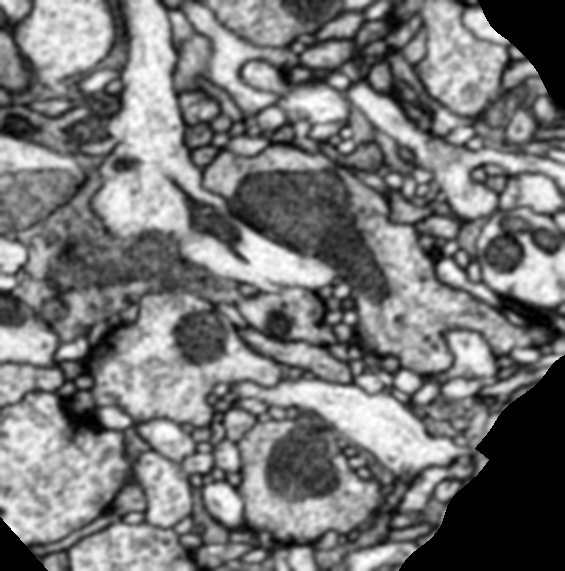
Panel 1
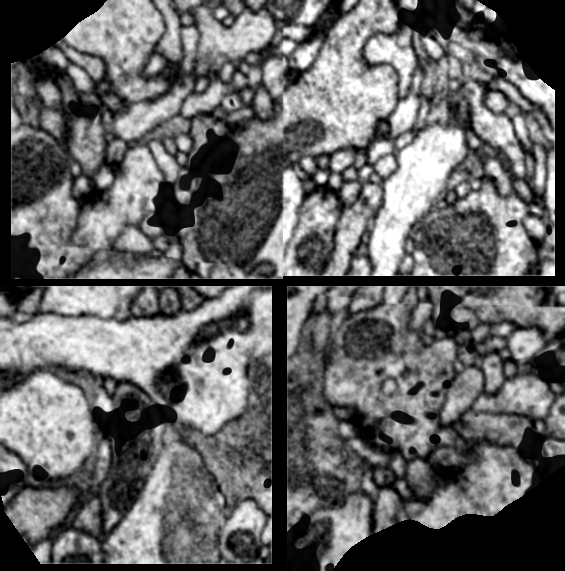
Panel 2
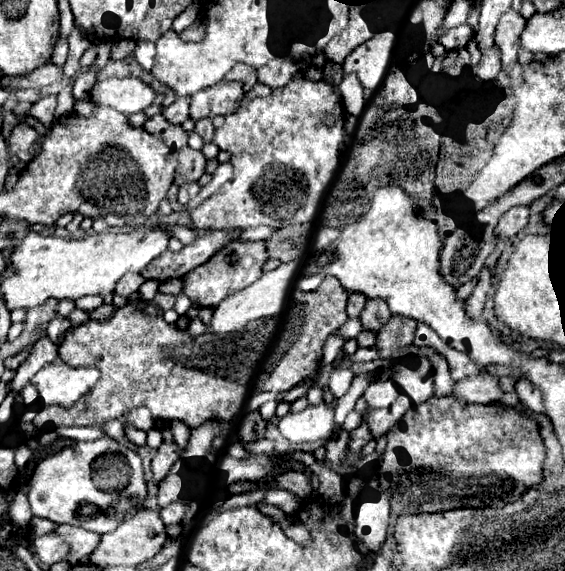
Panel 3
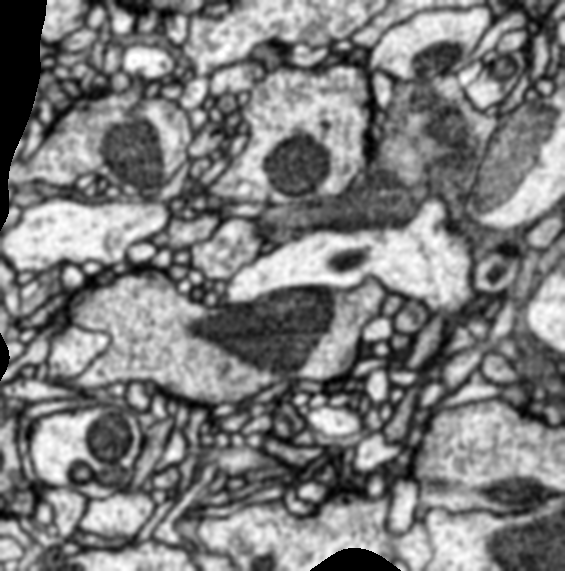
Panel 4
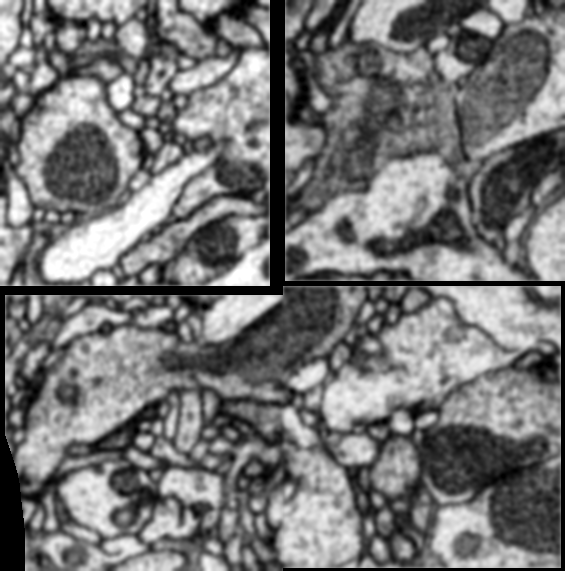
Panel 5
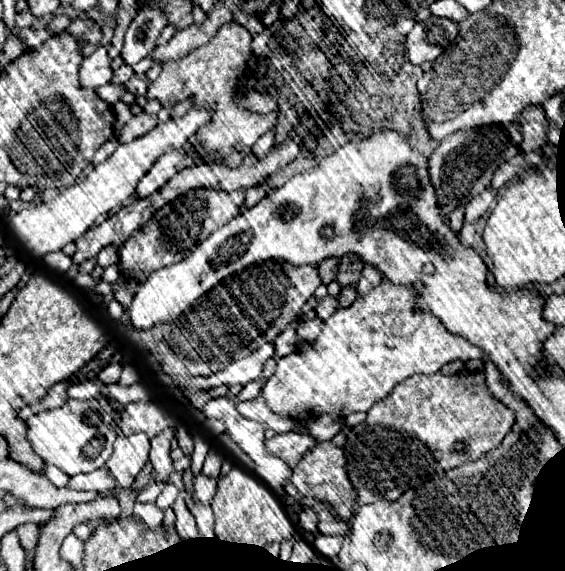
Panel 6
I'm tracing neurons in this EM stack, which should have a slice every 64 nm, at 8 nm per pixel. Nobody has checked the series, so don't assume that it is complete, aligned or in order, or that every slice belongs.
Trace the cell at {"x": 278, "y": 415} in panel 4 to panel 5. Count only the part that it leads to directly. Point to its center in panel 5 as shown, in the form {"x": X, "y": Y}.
{"x": 269, "y": 420}

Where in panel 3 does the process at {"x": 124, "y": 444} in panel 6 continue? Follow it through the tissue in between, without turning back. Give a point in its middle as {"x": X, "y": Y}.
{"x": 136, "y": 541}

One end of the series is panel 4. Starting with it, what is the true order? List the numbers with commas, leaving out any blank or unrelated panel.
4, 3, 1, 2, 5, 6

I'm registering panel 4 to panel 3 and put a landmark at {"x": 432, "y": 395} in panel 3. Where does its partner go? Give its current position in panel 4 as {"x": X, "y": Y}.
{"x": 465, "y": 397}

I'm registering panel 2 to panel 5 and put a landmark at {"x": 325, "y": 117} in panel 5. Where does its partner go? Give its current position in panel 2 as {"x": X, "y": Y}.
{"x": 341, "y": 420}

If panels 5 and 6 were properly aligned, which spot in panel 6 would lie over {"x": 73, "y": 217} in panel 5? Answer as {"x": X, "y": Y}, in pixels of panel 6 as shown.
{"x": 29, "y": 198}

